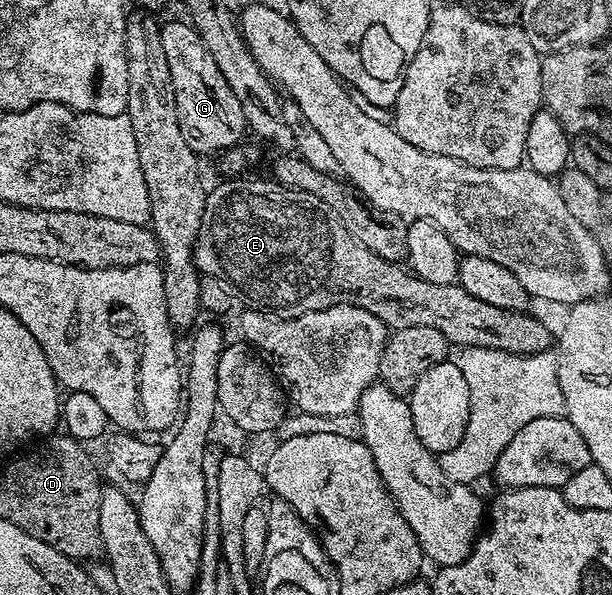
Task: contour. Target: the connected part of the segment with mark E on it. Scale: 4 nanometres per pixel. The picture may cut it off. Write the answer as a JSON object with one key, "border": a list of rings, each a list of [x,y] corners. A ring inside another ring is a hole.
{"border":[[[238,179],[233,184],[230,184],[235,184],[234,189],[230,185],[218,185],[215,189],[211,188],[207,192],[206,202],[204,203],[204,215],[202,216],[200,231],[198,232],[198,242],[194,245],[194,264],[198,266],[199,274],[215,277],[216,279],[224,279],[241,300],[243,297],[247,301],[245,304],[249,308],[259,309],[261,313],[270,313],[273,317],[284,318],[299,317],[305,313],[327,309],[333,305],[349,303],[358,305],[372,315],[382,318],[383,321],[389,323],[394,329],[403,329],[404,327],[436,327],[436,331],[440,331],[440,335],[444,335],[444,339],[448,339],[451,346],[454,347],[488,347],[489,349],[500,349],[509,353],[544,353],[551,348],[552,333],[550,337],[549,327],[544,322],[537,321],[534,317],[529,317],[529,312],[492,307],[492,303],[483,303],[482,300],[476,299],[476,295],[468,295],[468,291],[464,291],[464,287],[460,284],[440,285],[436,282],[424,281],[421,277],[406,269],[405,273],[402,270],[403,266],[401,264],[380,259],[380,255],[368,251],[368,247],[364,247],[364,243],[360,243],[352,235],[348,235],[344,223],[340,223],[340,219],[330,210],[328,203],[316,199],[316,195],[308,195],[308,191],[289,189],[286,185],[280,185],[273,179],[267,179],[267,181],[242,180],[246,179]]]}

